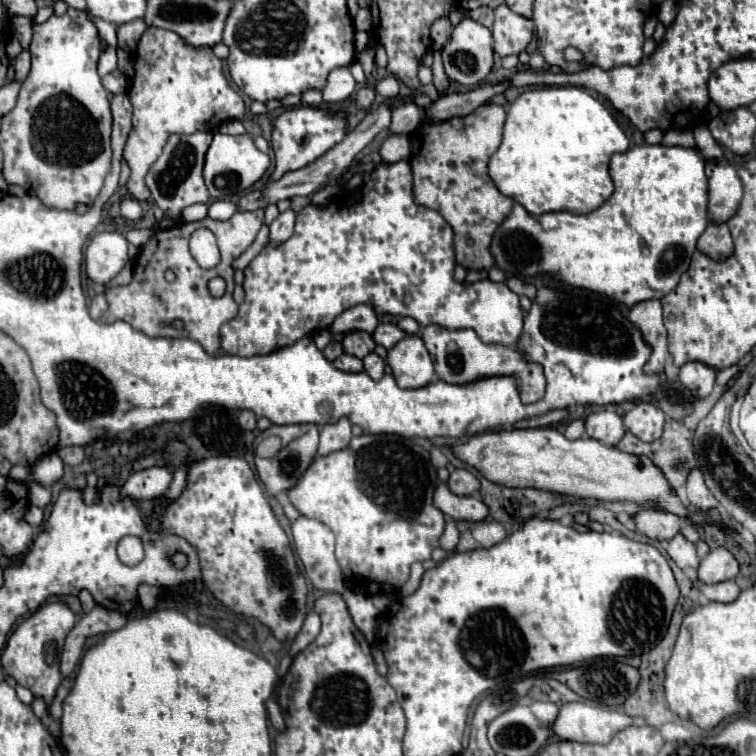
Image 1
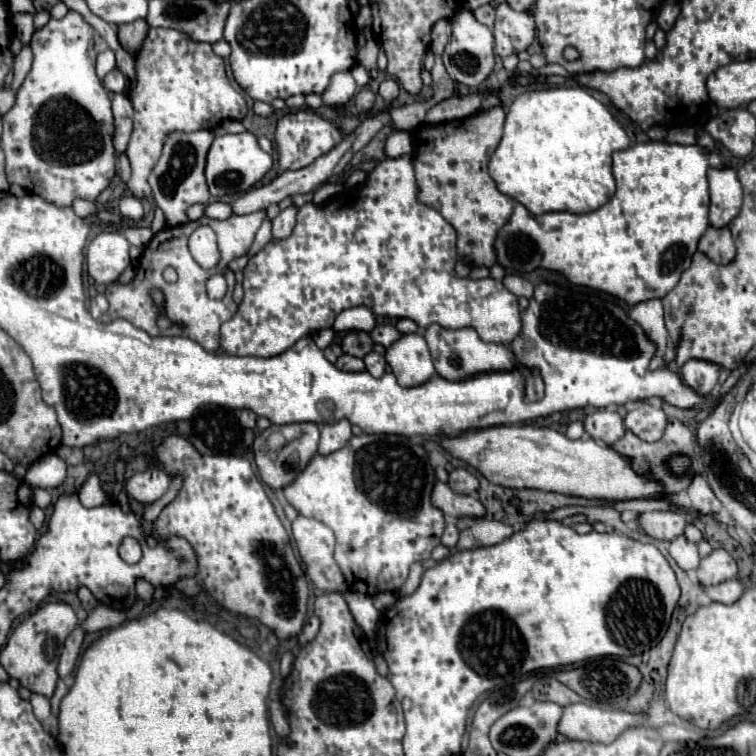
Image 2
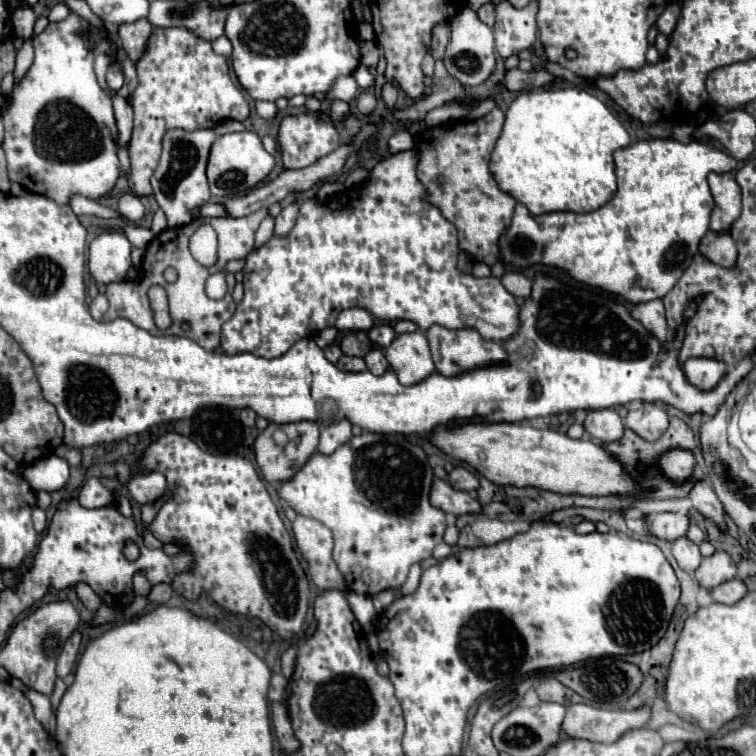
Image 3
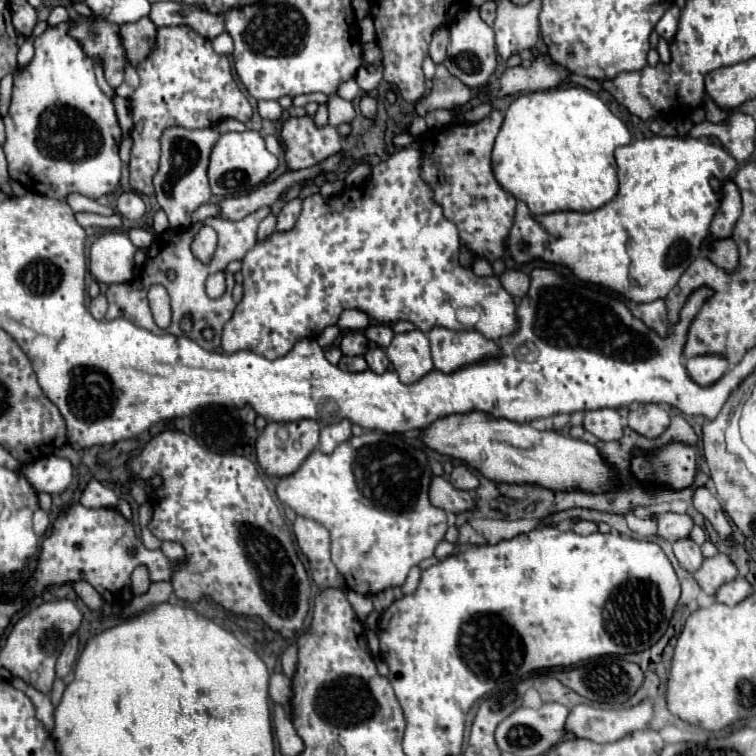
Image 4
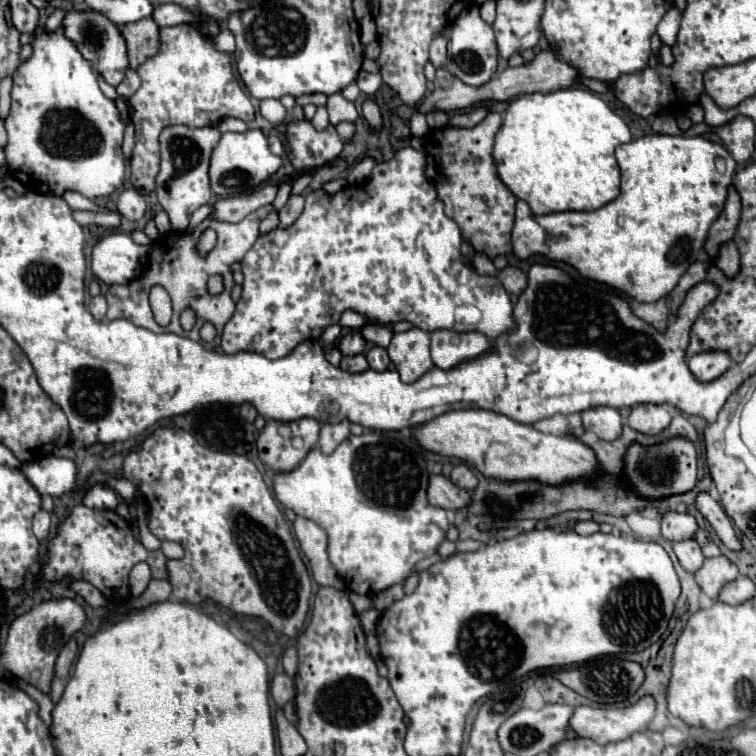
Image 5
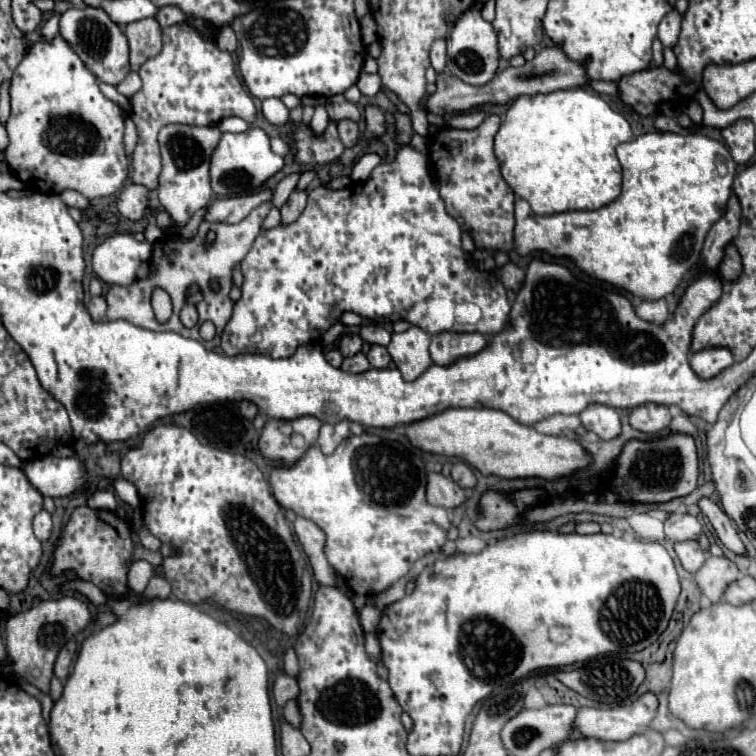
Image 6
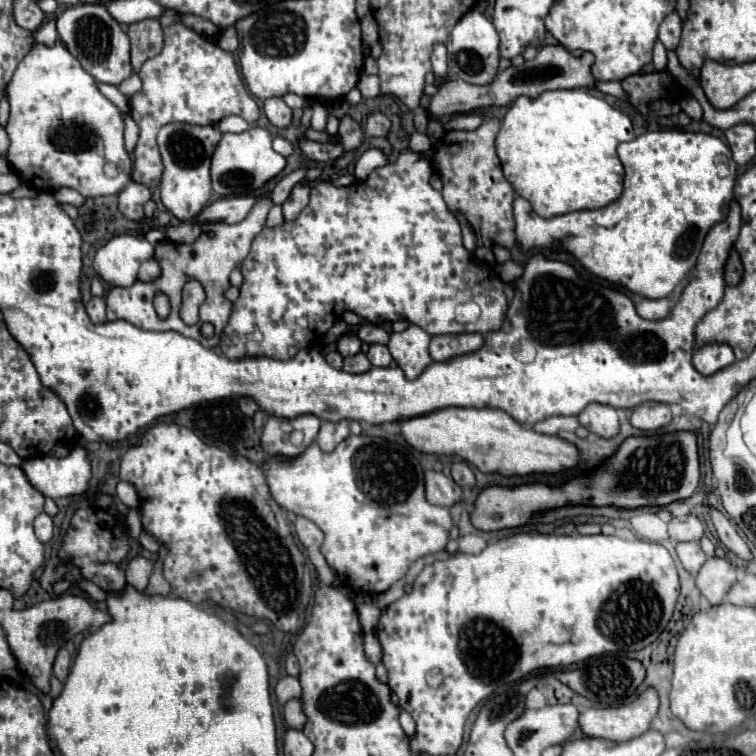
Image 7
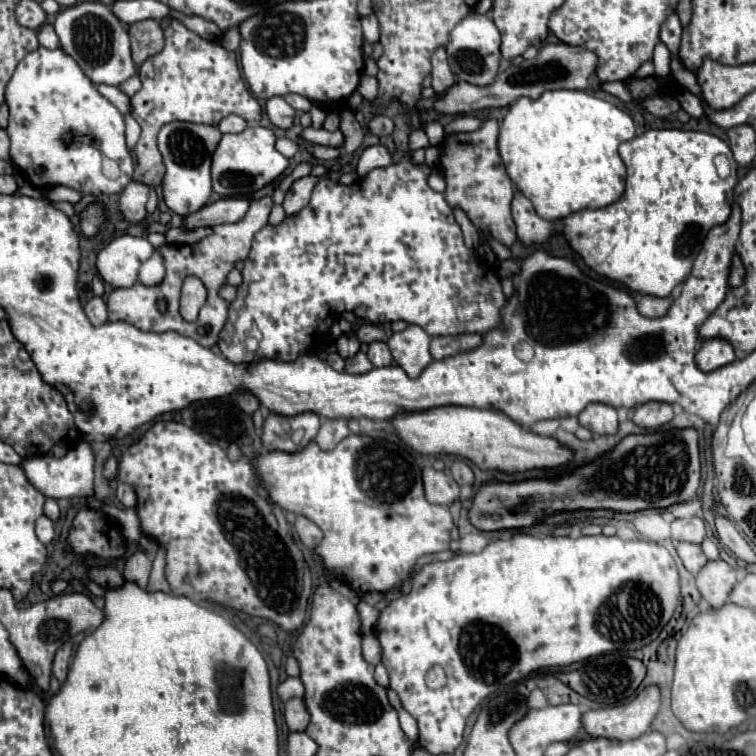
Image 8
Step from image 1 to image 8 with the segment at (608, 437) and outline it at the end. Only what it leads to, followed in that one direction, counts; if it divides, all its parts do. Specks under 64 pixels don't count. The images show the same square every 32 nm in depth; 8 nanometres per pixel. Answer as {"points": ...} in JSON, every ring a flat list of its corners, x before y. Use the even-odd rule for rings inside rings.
{"points":[[588,404,578,414,580,426,592,430,594,434,616,434,618,430,618,414,616,408,606,404]]}

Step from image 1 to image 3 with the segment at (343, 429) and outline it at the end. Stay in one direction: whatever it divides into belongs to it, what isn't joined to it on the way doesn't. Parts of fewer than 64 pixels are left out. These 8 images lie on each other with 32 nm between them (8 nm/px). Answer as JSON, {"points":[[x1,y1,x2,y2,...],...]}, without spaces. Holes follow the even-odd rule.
{"points":[[340,420,336,424,324,426,320,432,320,444,318,444,318,452,322,454,332,454,338,446,346,444,352,438,352,430,350,430,350,422,348,420]]}

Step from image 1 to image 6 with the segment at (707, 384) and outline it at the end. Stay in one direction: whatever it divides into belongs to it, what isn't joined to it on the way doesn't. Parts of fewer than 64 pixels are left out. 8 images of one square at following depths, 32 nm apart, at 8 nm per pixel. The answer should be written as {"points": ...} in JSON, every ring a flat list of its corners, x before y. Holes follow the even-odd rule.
{"points":[[704,348,690,358,690,366,700,378,712,378,734,364,734,356,728,348]]}

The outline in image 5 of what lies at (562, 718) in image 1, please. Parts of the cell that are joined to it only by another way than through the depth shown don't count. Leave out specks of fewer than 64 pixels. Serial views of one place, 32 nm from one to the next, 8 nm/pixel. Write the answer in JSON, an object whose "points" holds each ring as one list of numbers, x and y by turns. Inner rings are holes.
{"points":[[642,696,636,704,626,708,590,708,580,706,574,710,570,728,584,738,592,738,600,744,626,740,636,732,648,730,654,718,656,702,652,696]]}

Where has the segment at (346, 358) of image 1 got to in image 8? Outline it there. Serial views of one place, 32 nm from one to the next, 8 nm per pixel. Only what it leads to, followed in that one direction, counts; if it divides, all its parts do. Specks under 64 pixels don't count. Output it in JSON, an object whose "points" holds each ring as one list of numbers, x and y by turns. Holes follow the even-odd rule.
{"points":[[358,352,356,356,346,360,346,372,348,374,364,374,364,372,370,372,372,368,374,366,372,366,372,362,368,360,368,356,364,352]]}

